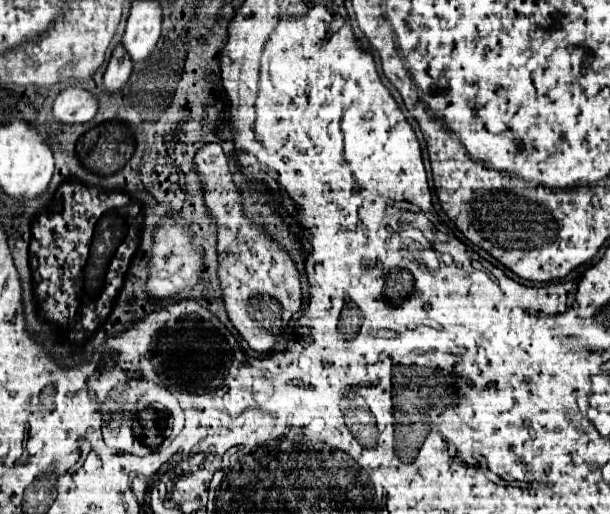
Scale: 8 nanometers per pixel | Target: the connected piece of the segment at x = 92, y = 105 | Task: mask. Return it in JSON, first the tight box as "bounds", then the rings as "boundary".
{"bounds":[52,86,98,124],"boundary":[[[80,86],[62,90],[52,104],[52,114],[62,124],[88,122],[94,118],[96,110],[98,110],[96,98],[90,94],[90,90],[84,90]]]}

